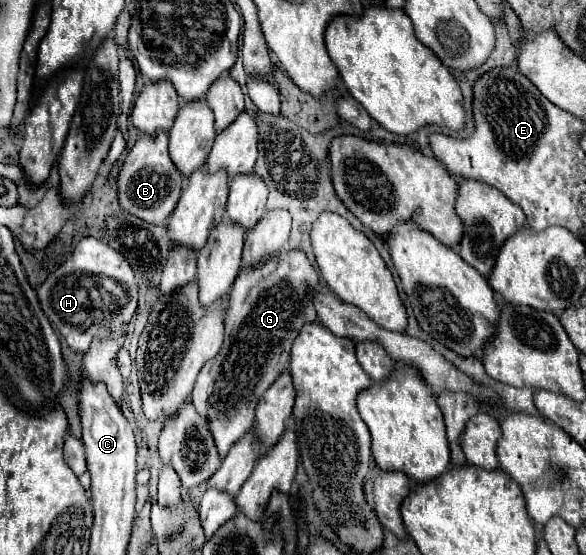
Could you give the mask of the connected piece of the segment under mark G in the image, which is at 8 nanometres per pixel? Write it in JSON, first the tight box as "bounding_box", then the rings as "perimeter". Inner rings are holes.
{"bounding_box":[192,251,320,461],"perimeter":[[[282,251],[262,267],[242,269],[230,291],[224,315],[224,341],[214,359],[204,363],[198,373],[192,405],[206,417],[220,461],[242,435],[254,425],[254,407],[258,397],[274,383],[290,361],[290,347],[298,331],[308,321],[318,321],[312,297],[306,287],[320,289],[320,277],[312,263],[300,251]]]}

